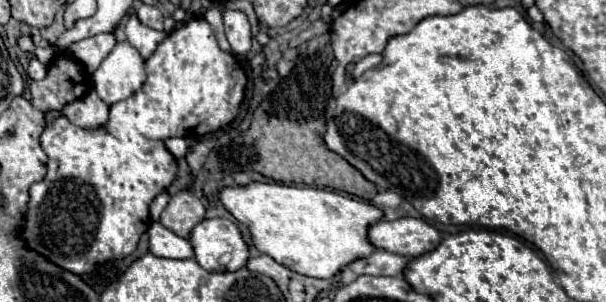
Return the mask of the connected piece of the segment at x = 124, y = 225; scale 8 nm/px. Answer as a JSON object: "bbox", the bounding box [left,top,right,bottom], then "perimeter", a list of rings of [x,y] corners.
{"bbox":[23,18,247,274],"perimeter":[[[189,18],[185,20],[181,26],[177,26],[159,46],[157,50],[151,54],[151,58],[145,60],[145,72],[147,72],[147,80],[145,84],[141,86],[141,90],[137,90],[131,98],[123,100],[123,102],[115,102],[115,106],[109,108],[109,120],[105,126],[99,126],[99,128],[93,128],[93,130],[87,130],[87,128],[79,128],[75,124],[71,124],[63,114],[59,114],[53,124],[49,124],[43,134],[41,134],[41,146],[47,154],[47,174],[41,182],[33,184],[29,194],[31,194],[31,200],[29,200],[29,212],[27,212],[27,224],[25,224],[25,230],[23,230],[23,238],[27,240],[27,246],[37,250],[39,254],[47,256],[51,262],[55,262],[57,266],[69,270],[69,272],[75,272],[75,274],[85,274],[89,272],[95,264],[99,262],[105,262],[105,260],[115,260],[115,258],[123,258],[123,256],[129,256],[135,248],[137,248],[137,242],[141,238],[141,234],[149,228],[149,204],[151,200],[163,192],[175,178],[177,174],[177,160],[175,156],[171,156],[171,152],[165,148],[165,140],[171,138],[171,136],[187,136],[191,138],[195,132],[215,132],[219,130],[221,126],[229,124],[237,112],[239,112],[239,106],[243,102],[243,90],[245,90],[245,84],[247,84],[247,76],[239,64],[239,60],[233,56],[233,54],[227,54],[219,48],[217,44],[217,38],[213,34],[213,28],[203,20],[203,18]]]}

